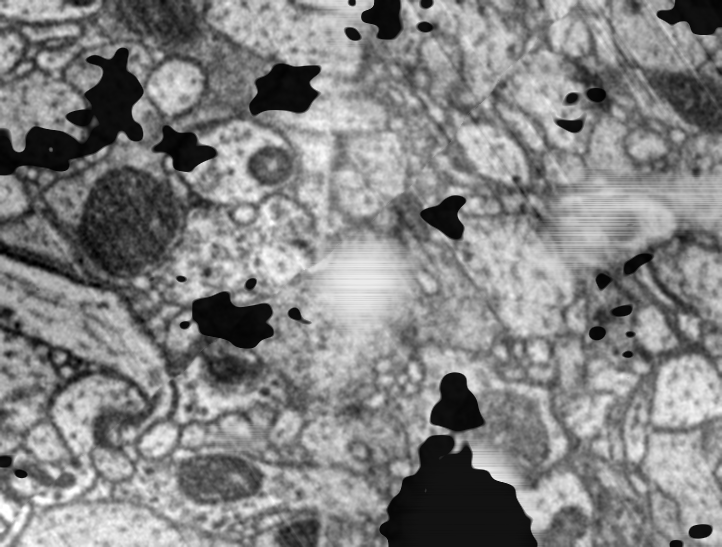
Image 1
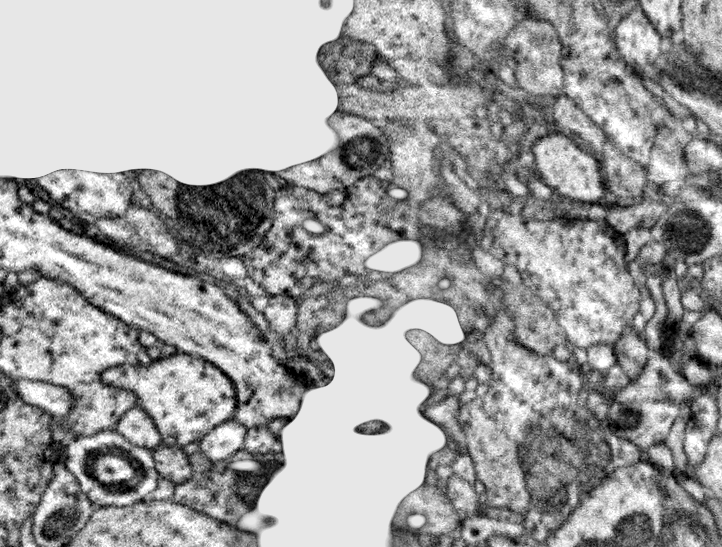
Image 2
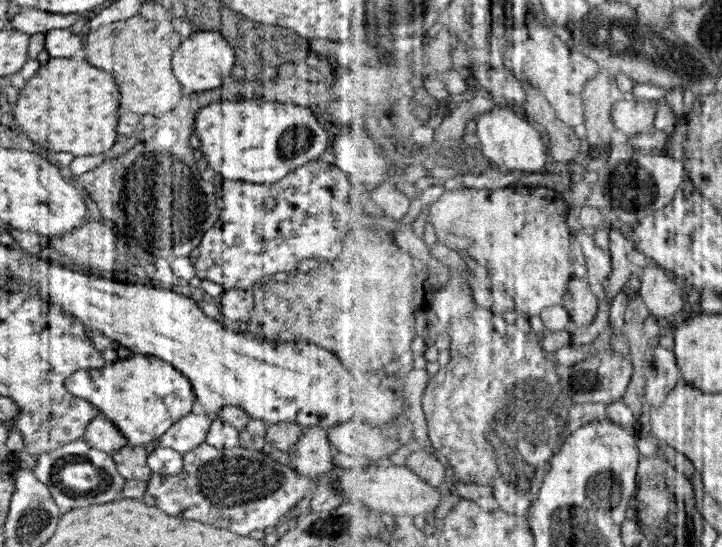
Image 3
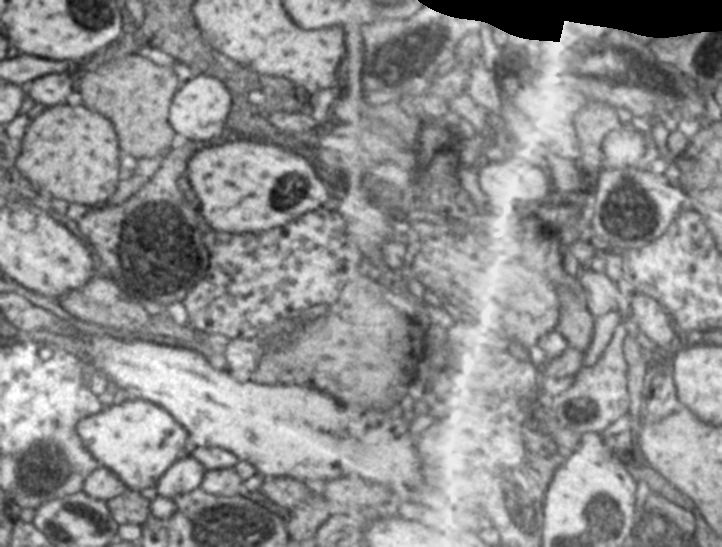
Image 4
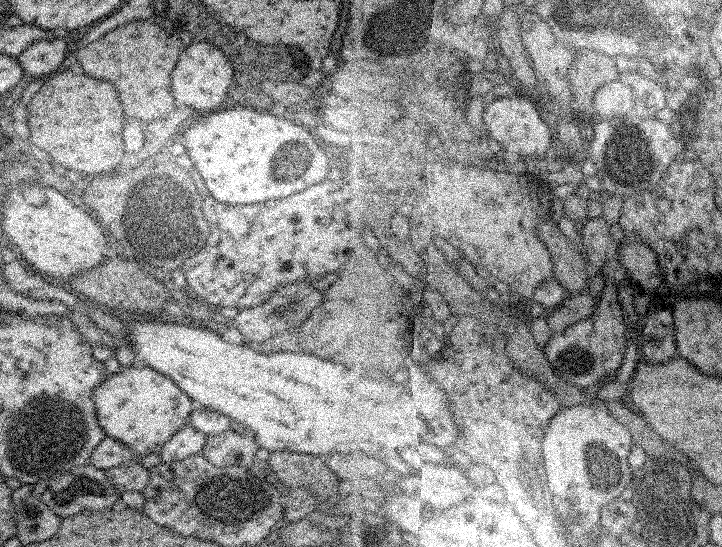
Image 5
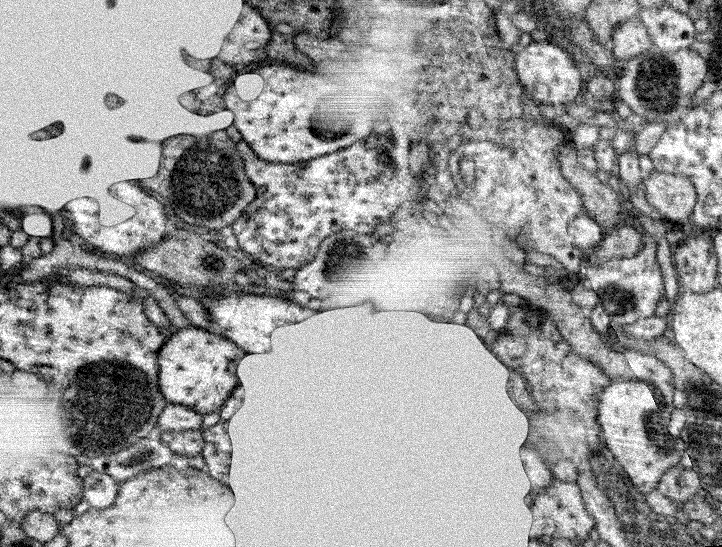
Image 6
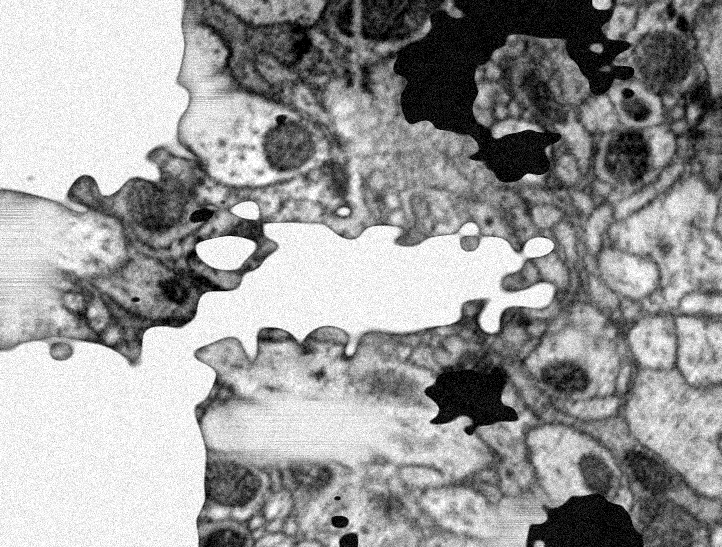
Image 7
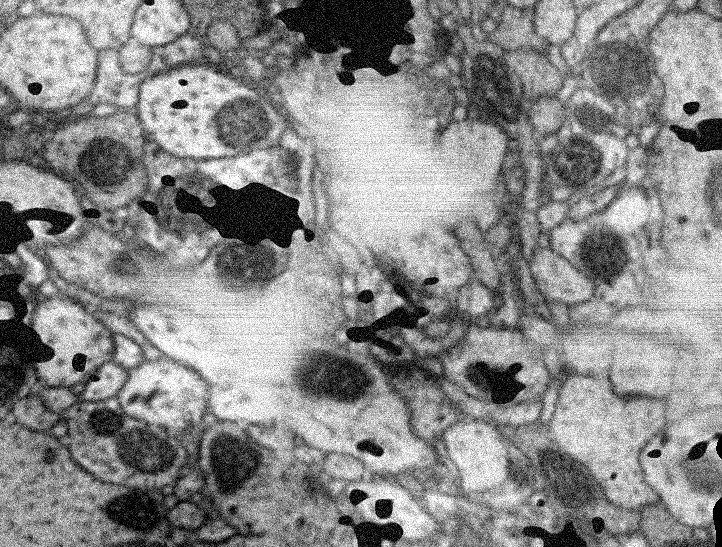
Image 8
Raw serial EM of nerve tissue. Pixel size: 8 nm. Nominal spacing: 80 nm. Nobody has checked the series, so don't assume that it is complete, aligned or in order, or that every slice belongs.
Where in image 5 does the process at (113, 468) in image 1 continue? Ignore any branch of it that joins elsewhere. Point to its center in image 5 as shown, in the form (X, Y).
(133, 477)

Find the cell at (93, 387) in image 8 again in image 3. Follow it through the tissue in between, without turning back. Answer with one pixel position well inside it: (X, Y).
(189, 432)

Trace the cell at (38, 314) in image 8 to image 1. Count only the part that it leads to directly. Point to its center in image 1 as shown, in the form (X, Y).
(99, 415)

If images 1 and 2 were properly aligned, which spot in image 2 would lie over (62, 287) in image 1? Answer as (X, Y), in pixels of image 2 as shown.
(152, 270)

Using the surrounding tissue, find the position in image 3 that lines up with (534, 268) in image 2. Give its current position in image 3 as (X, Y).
(481, 240)

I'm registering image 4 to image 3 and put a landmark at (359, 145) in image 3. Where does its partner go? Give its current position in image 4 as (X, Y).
(356, 193)

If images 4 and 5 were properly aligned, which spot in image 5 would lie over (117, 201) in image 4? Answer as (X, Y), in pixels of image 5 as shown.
(120, 171)

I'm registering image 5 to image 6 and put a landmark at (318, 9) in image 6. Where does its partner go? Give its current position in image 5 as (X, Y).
(281, 53)

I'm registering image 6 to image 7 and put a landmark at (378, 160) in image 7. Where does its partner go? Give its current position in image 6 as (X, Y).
(422, 127)

